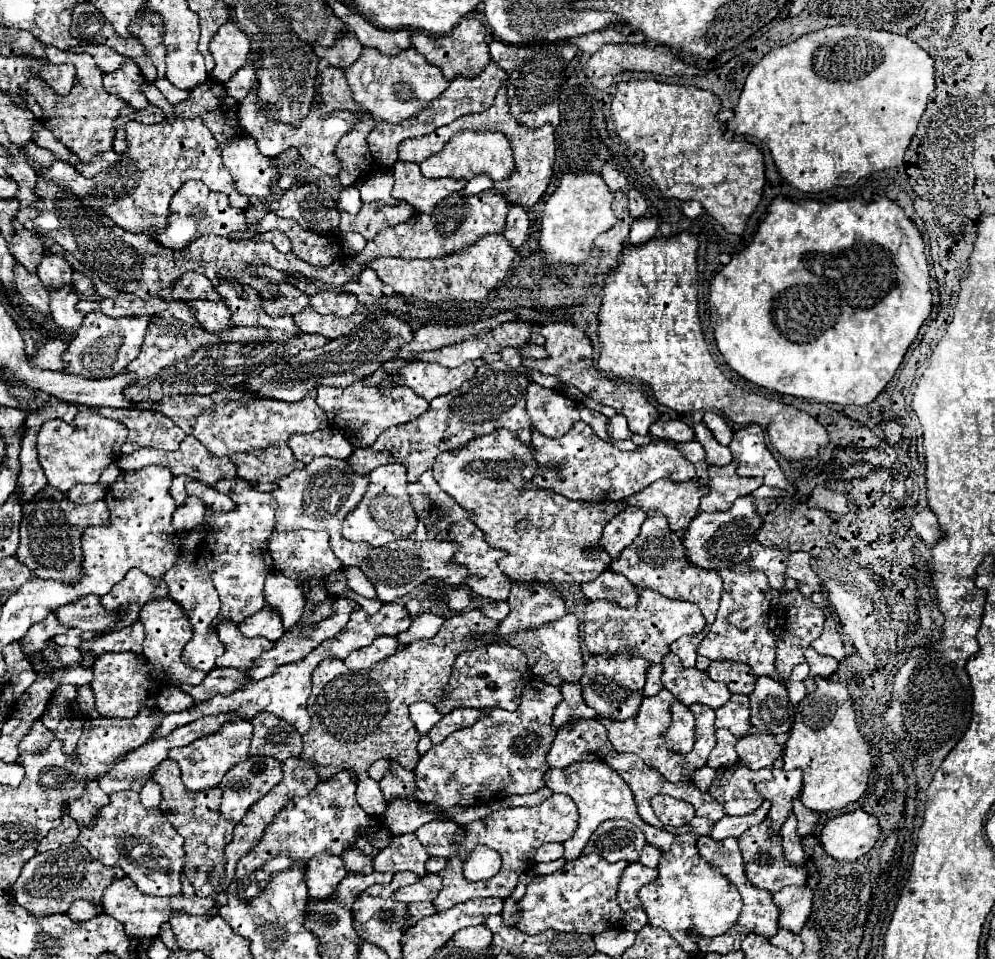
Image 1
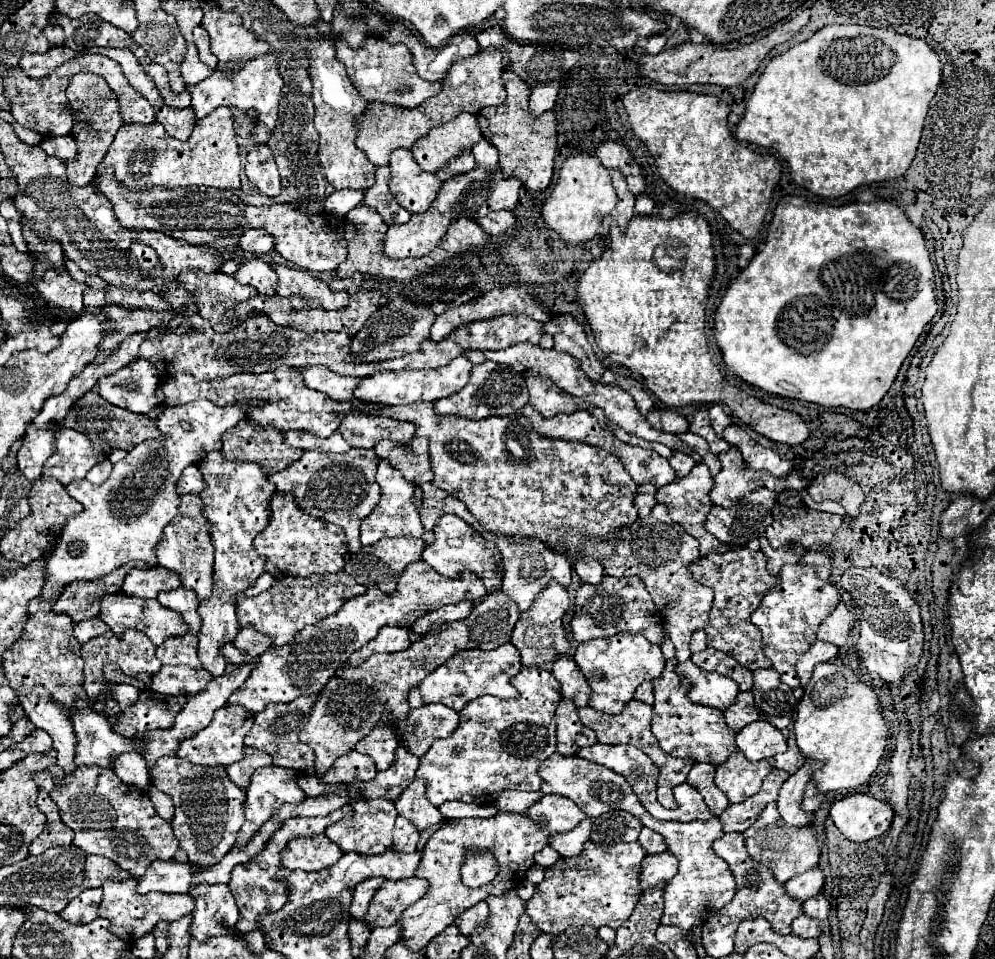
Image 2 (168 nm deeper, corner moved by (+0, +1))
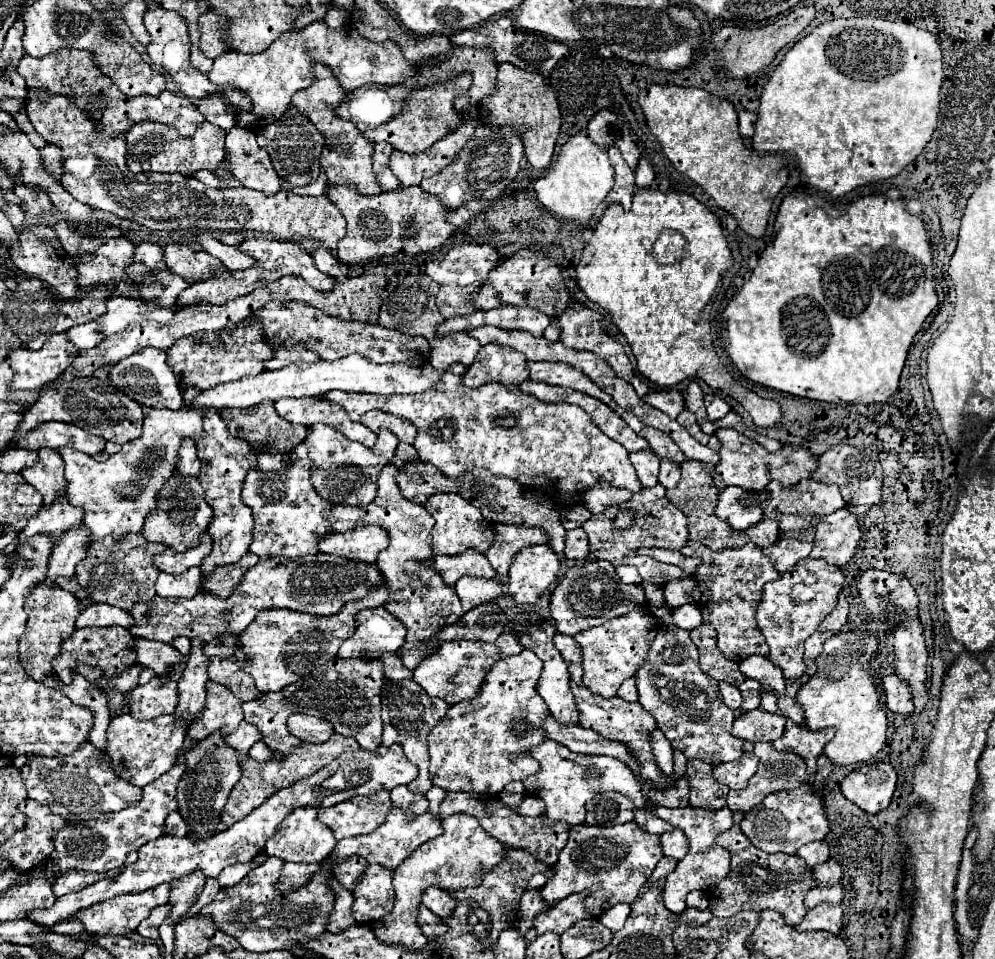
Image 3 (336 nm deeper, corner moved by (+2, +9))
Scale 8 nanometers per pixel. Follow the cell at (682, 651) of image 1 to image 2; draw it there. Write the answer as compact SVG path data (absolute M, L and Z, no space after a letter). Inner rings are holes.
M655 505L651 513L645 519L637 519L633 525L627 529L619 531L619 545L615 547L615 553L601 561L605 567L607 575L613 577L629 577L637 575L645 581L647 591L651 593L655 607L659 609L663 617L663 627L675 645L677 651L677 661L689 661L691 651L689 651L689 641L691 635L697 629L705 629L709 621L709 611L711 611L711 589L703 585L701 581L695 581L691 577L691 565L699 561L699 543L695 537L685 533L685 529L669 519L667 507L665 505Z

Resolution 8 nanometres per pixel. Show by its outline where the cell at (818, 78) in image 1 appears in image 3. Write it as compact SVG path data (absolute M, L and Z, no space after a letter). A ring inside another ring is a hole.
M851 17L851 19L835 19L827 21L819 27L815 27L809 35L805 35L799 43L795 43L779 67L773 71L769 83L763 89L761 95L761 105L759 105L759 119L755 123L755 137L753 137L753 147L759 153L777 153L777 151L793 151L795 157L799 159L801 171L805 173L805 181L819 191L829 193L831 197L845 197L849 191L867 185L871 181L881 181L899 175L907 165L911 165L917 155L925 149L925 145L931 141L931 135L937 127L937 117L939 117L939 91L943 83L943 63L941 63L941 45L935 35L931 35L925 29L919 29L911 23L903 21L887 21L887 19L877 19L877 17Z

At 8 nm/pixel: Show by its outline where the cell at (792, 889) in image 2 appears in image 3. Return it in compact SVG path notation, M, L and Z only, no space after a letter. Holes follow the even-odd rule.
M813 841L813 843L807 843L803 845L799 851L797 851L799 857L803 857L807 861L807 867L815 867L823 861L829 859L829 845L827 841Z

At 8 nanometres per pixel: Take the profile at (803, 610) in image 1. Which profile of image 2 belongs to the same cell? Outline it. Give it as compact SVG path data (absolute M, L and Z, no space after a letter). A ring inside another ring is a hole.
M783 565L777 577L777 585L771 589L771 593L763 597L763 603L751 615L751 621L761 629L765 655L771 659L773 669L781 675L781 681L787 683L791 689L799 687L799 677L795 671L797 659L813 645L817 627L831 613L837 601L839 597L835 593L835 587L827 581L817 579L811 565ZM777 589L787 591L777 597Z

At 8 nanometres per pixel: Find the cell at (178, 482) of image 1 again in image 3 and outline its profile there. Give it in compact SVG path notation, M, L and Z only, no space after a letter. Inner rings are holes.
M183 441L181 443L181 449L179 449L179 463L177 463L177 469L185 475L197 475L199 473L199 459L195 455L195 441Z

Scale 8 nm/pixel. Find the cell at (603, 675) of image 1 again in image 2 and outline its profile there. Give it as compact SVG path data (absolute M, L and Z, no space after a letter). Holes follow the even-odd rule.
M619 633L611 639L593 639L581 643L573 659L591 687L591 707L607 715L619 715L623 707L633 699L635 689L645 679L659 677L665 667L661 647L651 645L645 637L633 633Z

